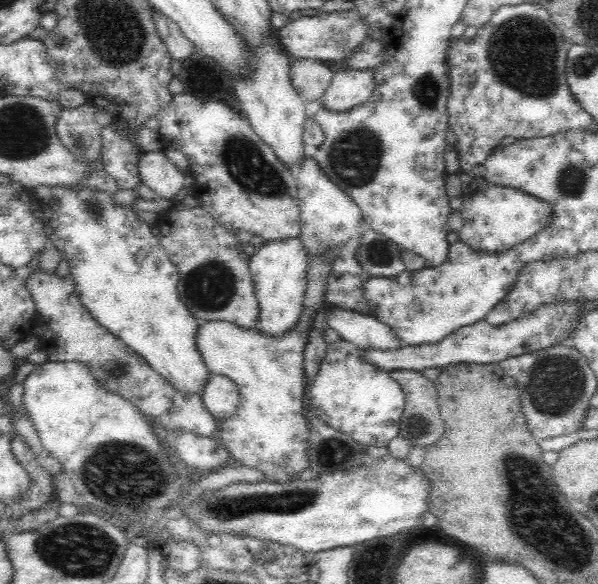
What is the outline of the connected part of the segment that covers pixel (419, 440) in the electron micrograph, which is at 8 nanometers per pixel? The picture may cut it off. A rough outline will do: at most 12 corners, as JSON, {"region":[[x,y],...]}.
{"region":[[392,371],[405,409],[399,435],[429,447],[444,434],[433,380]]}

